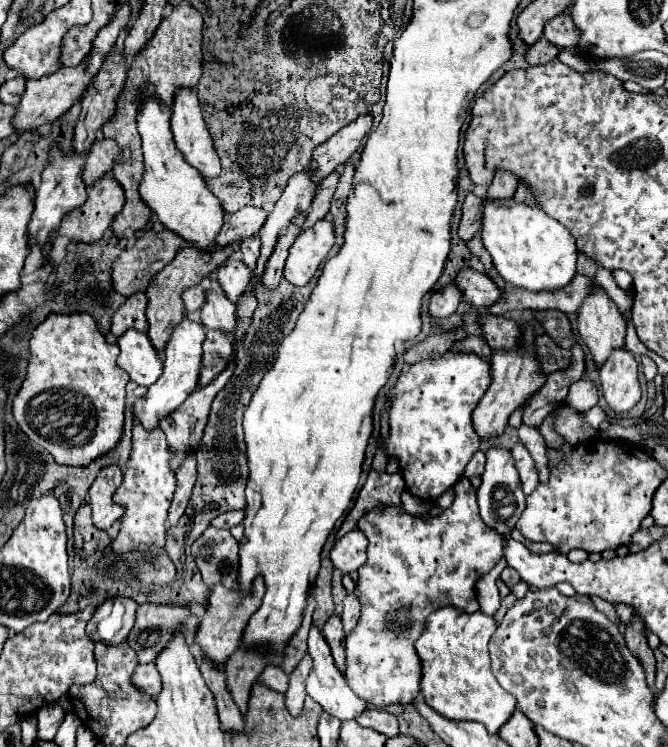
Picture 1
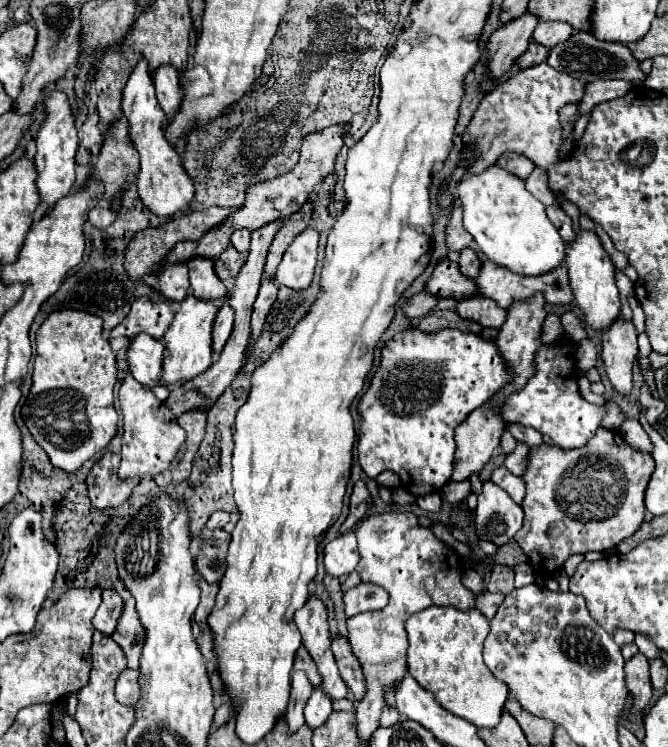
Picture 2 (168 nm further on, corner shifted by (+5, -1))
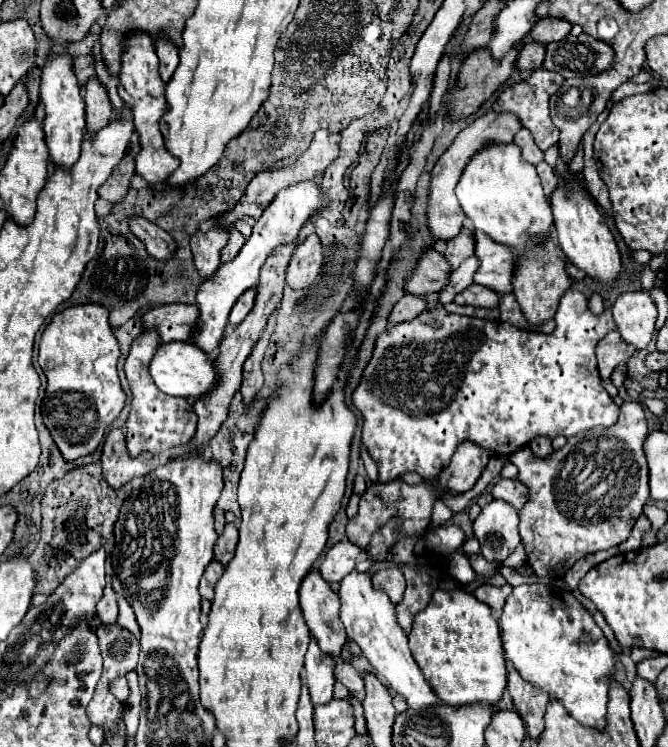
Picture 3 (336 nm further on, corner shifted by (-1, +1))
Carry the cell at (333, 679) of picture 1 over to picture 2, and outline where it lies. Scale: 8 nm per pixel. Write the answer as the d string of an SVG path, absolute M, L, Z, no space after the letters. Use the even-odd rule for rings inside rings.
M310 595L304 607L294 613L294 623L302 633L302 643L310 657L314 659L320 675L322 675L322 689L328 693L330 699L340 699L348 695L348 687L344 685L336 659L332 655L332 635L328 627L328 609L324 601L316 595Z

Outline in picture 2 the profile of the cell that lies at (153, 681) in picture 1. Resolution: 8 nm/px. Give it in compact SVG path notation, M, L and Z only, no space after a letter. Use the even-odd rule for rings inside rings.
M126 669L120 673L116 681L116 701L122 705L134 705L140 699L138 687L138 671Z

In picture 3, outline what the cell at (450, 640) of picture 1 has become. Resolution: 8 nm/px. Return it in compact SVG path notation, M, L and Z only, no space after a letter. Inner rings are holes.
M462 589L434 591L432 601L414 617L408 635L410 651L420 665L426 681L438 699L450 707L482 703L498 711L506 689L506 659L500 641L500 629L486 603L474 599Z

